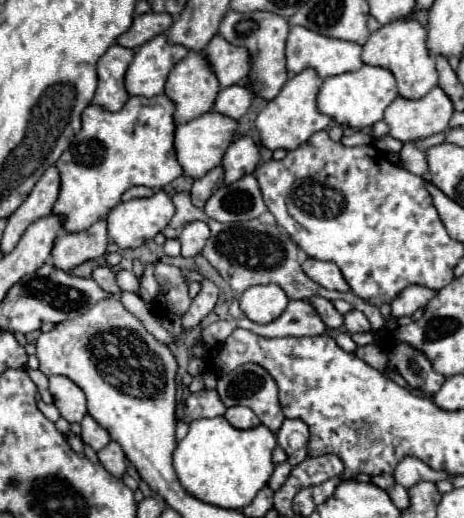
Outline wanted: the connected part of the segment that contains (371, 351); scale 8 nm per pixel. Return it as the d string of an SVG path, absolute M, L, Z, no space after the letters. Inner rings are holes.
M369 344L369 346L357 346L355 354L357 354L361 360L365 360L369 366L377 368L377 370L383 370L383 368L389 364L387 354L385 354L379 346L373 346L373 344Z

